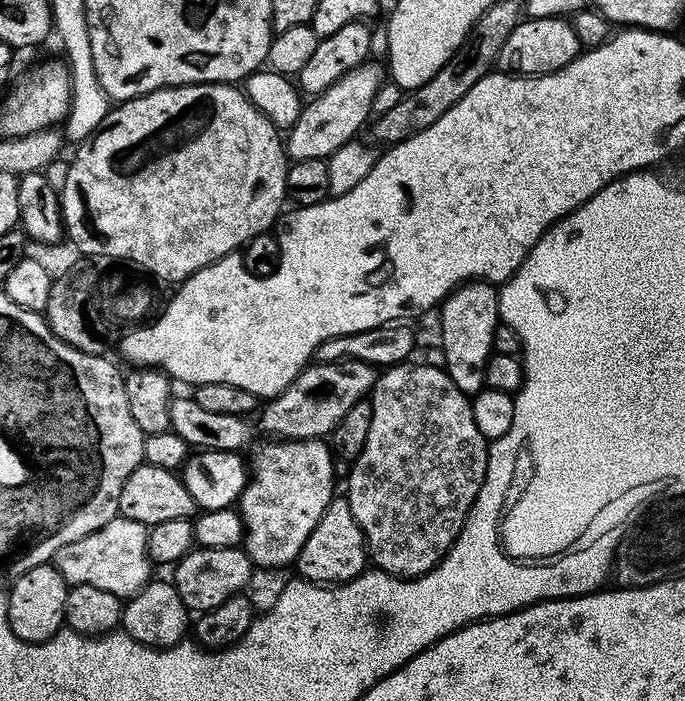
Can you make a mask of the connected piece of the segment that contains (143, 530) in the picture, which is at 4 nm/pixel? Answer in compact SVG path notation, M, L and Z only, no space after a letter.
M118 514L106 522L106 526L94 530L94 534L86 534L86 538L70 542L70 546L62 546L62 550L56 552L54 566L69 586L98 586L101 590L110 590L110 594L127 598L154 576L154 565L148 559L148 529L149 525Z

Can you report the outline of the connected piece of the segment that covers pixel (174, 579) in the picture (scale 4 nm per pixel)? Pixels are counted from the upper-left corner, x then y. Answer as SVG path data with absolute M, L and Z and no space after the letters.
M196 546L178 561L171 572L170 583L178 590L178 598L182 598L189 613L199 614L212 612L222 606L226 598L241 595L252 580L254 565L243 547L214 550Z

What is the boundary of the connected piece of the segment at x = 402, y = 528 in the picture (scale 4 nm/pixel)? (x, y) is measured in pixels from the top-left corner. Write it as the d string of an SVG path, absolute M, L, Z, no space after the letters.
M412 363L393 364L385 367L377 375L376 384L370 393L372 409L374 410L374 418L370 422L370 434L366 438L366 446L362 446L362 454L358 454L358 458L351 461L349 468L352 469L348 472L348 493L346 493L350 511L354 513L354 522L358 522L364 535L364 542L368 546L371 563L379 571L388 572L392 576L401 578L426 574L434 565L439 564L442 557L450 550L450 546L458 538L464 525L464 519L468 517L468 511L472 508L472 503L476 500L482 482L486 478L489 446L489 441L484 439L482 430L478 430L478 425L474 422L471 399L462 390L458 390L458 386L454 386L454 382L443 367L436 365L435 368L432 364Z

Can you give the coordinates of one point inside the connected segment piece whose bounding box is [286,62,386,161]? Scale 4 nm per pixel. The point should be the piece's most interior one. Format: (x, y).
(334, 117)

